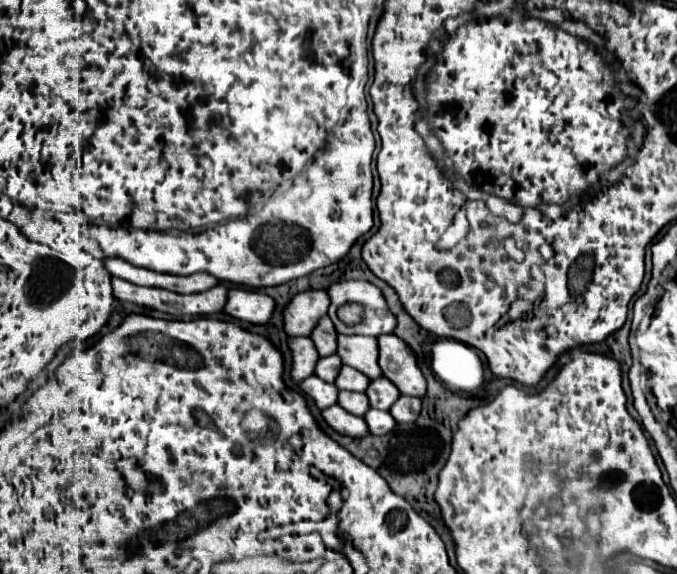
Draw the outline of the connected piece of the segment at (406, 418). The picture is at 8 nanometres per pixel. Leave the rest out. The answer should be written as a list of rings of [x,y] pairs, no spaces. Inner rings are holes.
[[[401,396],[395,406],[391,406],[389,410],[393,414],[393,418],[403,424],[403,422],[415,422],[417,414],[421,414],[421,398],[413,398],[413,396]]]

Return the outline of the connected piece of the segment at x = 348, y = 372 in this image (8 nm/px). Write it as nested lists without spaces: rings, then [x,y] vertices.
[[[343,366],[335,384],[339,390],[351,390],[351,392],[365,392],[369,386],[369,378],[365,374],[361,374],[359,370],[353,370],[349,366]]]

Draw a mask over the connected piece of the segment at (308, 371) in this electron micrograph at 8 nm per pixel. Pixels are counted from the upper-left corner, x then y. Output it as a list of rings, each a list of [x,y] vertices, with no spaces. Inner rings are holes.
[[[289,338],[289,348],[293,352],[291,378],[295,382],[303,382],[305,378],[313,376],[319,360],[319,352],[313,342],[309,342],[309,338]]]

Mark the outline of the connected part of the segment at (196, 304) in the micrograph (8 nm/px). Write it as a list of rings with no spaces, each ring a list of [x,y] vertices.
[[[113,278],[111,284],[113,284],[115,298],[135,302],[147,308],[155,308],[177,318],[221,312],[223,306],[227,304],[227,292],[229,292],[227,286],[223,284],[217,284],[211,290],[197,292],[197,294],[177,294],[163,288],[137,286],[121,278]]]

